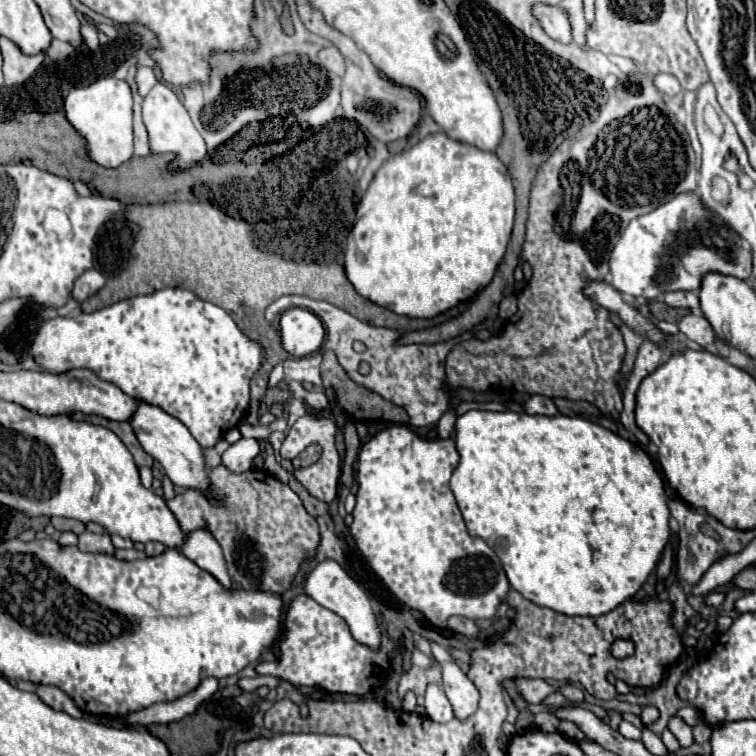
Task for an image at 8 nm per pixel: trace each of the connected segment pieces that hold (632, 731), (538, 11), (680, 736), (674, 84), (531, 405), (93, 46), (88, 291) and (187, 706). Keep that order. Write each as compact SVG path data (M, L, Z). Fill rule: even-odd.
M621 721L619 723L619 733L623 737L627 737L627 739L641 739L641 729L635 727L635 725L631 725L629 721Z
M535 5L535 17L539 19L539 23L547 31L547 35L551 35L553 39L557 39L561 43L569 43L571 41L569 19L559 7Z
M673 715L669 719L669 729L677 737L677 741L681 743L681 747L691 747L693 745L693 731L691 731L691 727L681 717Z
M665 73L655 75L655 85L657 85L659 91L663 91L665 95L677 95L677 93L681 91L679 81L677 81L673 75L665 75Z
M531 395L525 401L523 409L527 413L539 413L539 415L557 415L559 413L557 407L555 407L555 403L553 403L553 399L545 397L545 395Z
M81 25L80 33L82 33L84 44L89 50L95 51L100 47L98 31L92 25Z
M89 269L81 277L75 279L75 283L73 283L73 299L77 303L83 303L91 295L95 295L103 285L105 285L105 277L99 271Z
M203 679L203 683L199 683L199 687L191 693L187 693L181 699L169 701L169 703L157 703L151 705L143 711L137 713L129 713L127 717L123 717L127 723L135 723L135 725L151 725L151 723L173 723L173 721L181 721L187 715L193 715L197 711L197 707L207 701L213 693L217 691L217 679Z

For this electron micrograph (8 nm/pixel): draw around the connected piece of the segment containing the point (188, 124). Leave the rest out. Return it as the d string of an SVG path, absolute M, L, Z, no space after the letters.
M155 83L155 87L145 95L143 121L145 121L145 127L149 131L151 153L175 153L175 161L171 161L171 169L181 171L183 167L191 167L199 159L205 157L207 149L205 149L203 137L195 129L183 103L177 99L177 95L167 85Z

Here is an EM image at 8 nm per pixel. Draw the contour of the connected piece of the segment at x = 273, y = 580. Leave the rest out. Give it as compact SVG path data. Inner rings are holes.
M221 465L217 467L217 497L221 499L221 505L213 505L195 489L187 489L185 493L169 499L167 505L179 519L183 531L191 533L195 529L209 529L215 535L223 547L235 587L275 593L291 589L297 571L305 561L311 561L317 555L319 547L317 521L305 511L297 493L265 471L255 469L233 473ZM281 505L283 523L279 519Z

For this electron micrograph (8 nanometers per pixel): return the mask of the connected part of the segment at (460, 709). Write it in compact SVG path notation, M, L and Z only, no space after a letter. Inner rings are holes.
M431 643L433 657L441 663L443 669L443 691L453 705L453 713L457 719L467 719L477 711L479 703L479 691L469 681L469 677L457 667L457 663L451 659L445 647L439 643Z

